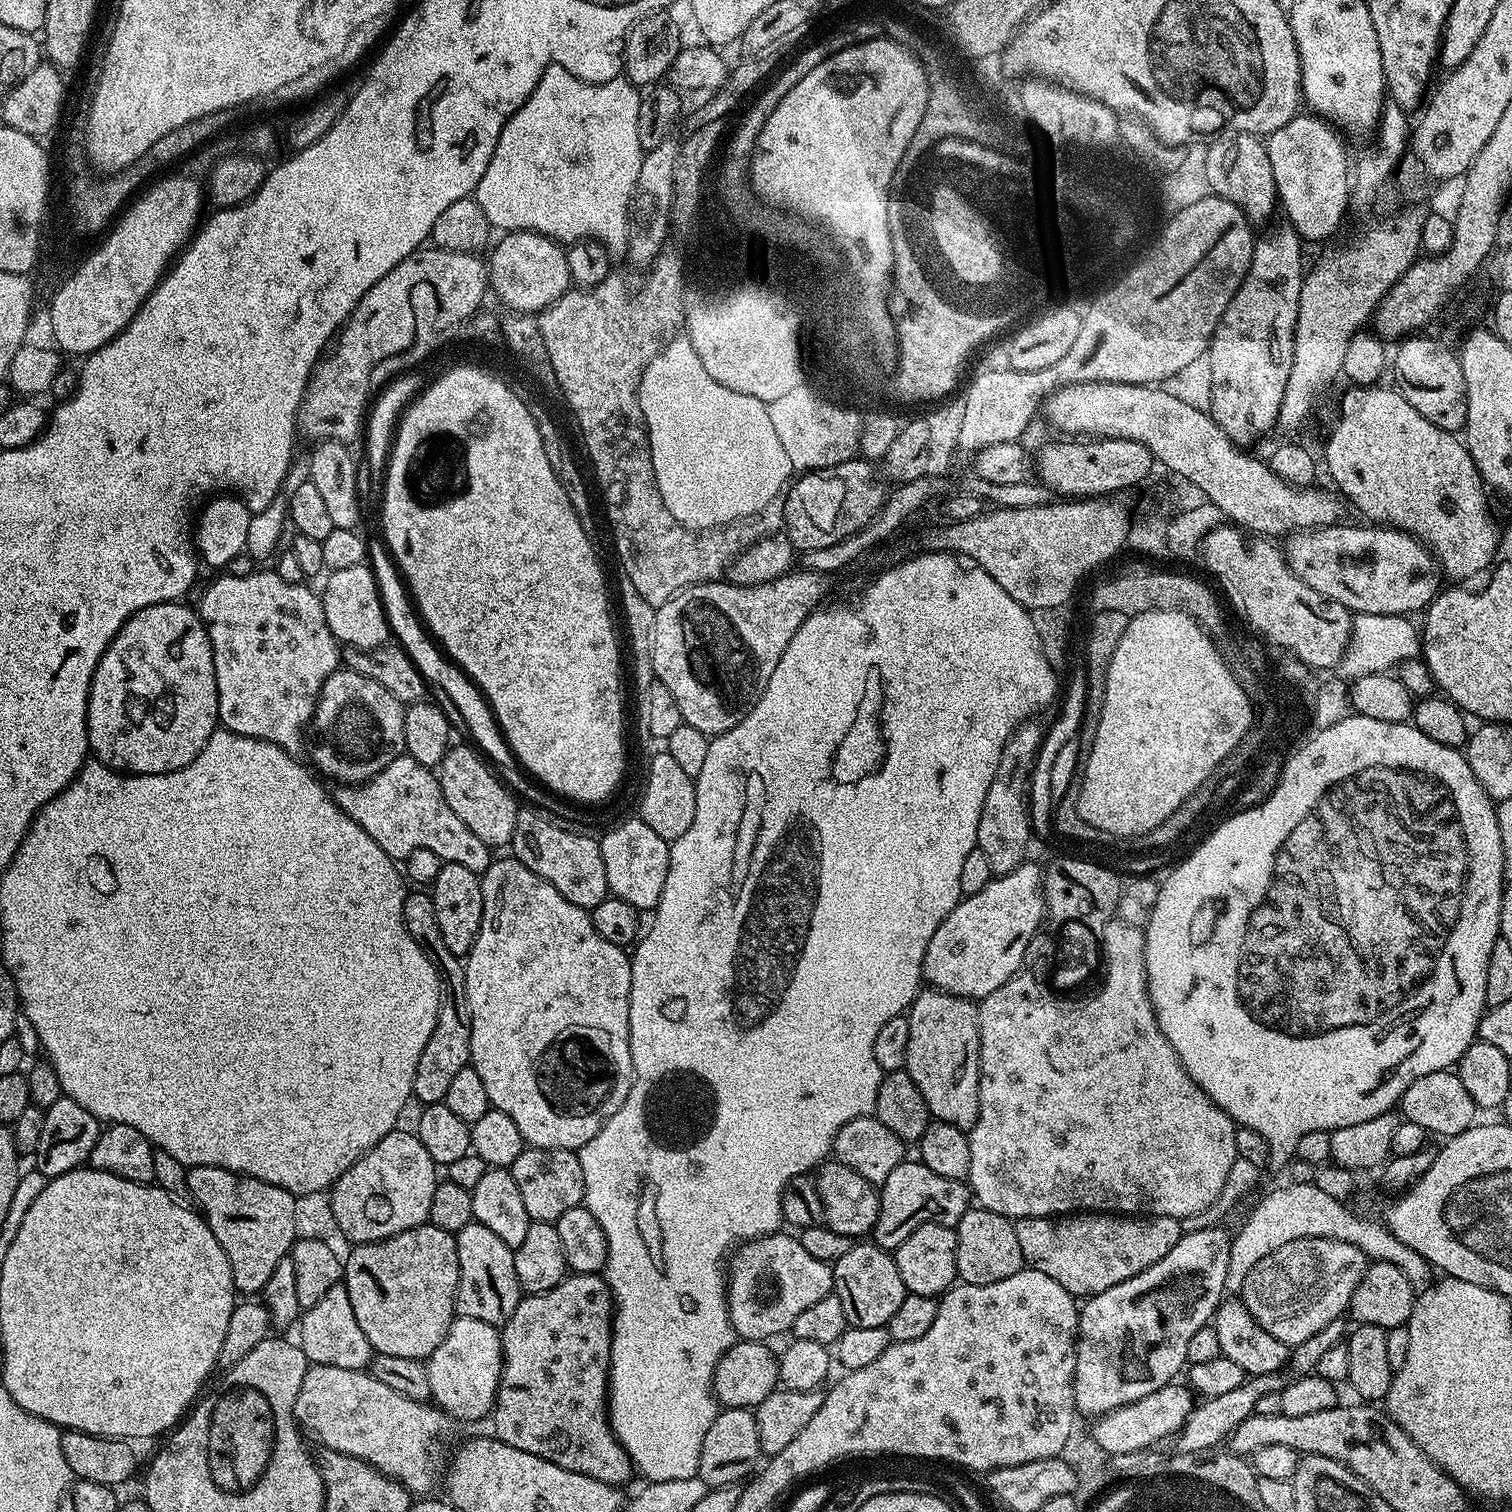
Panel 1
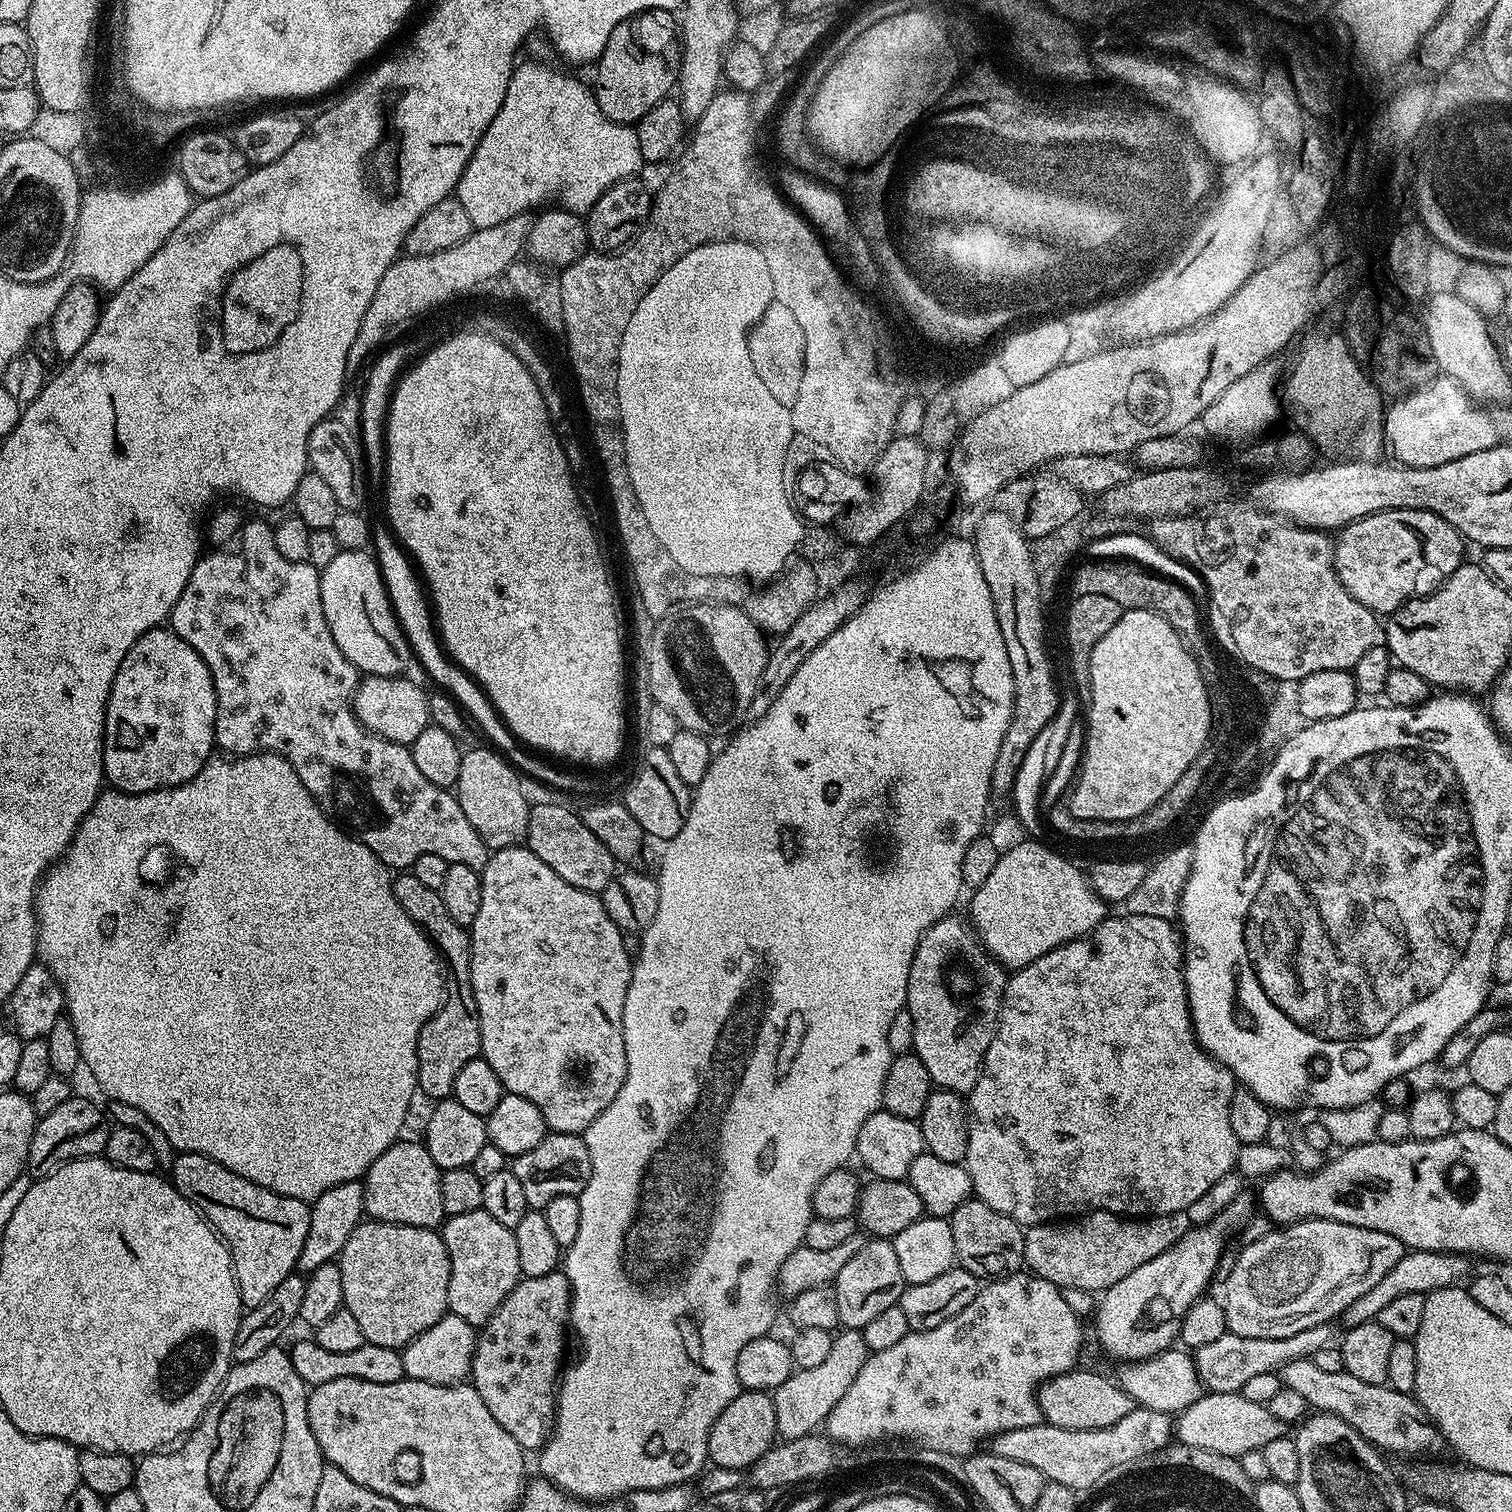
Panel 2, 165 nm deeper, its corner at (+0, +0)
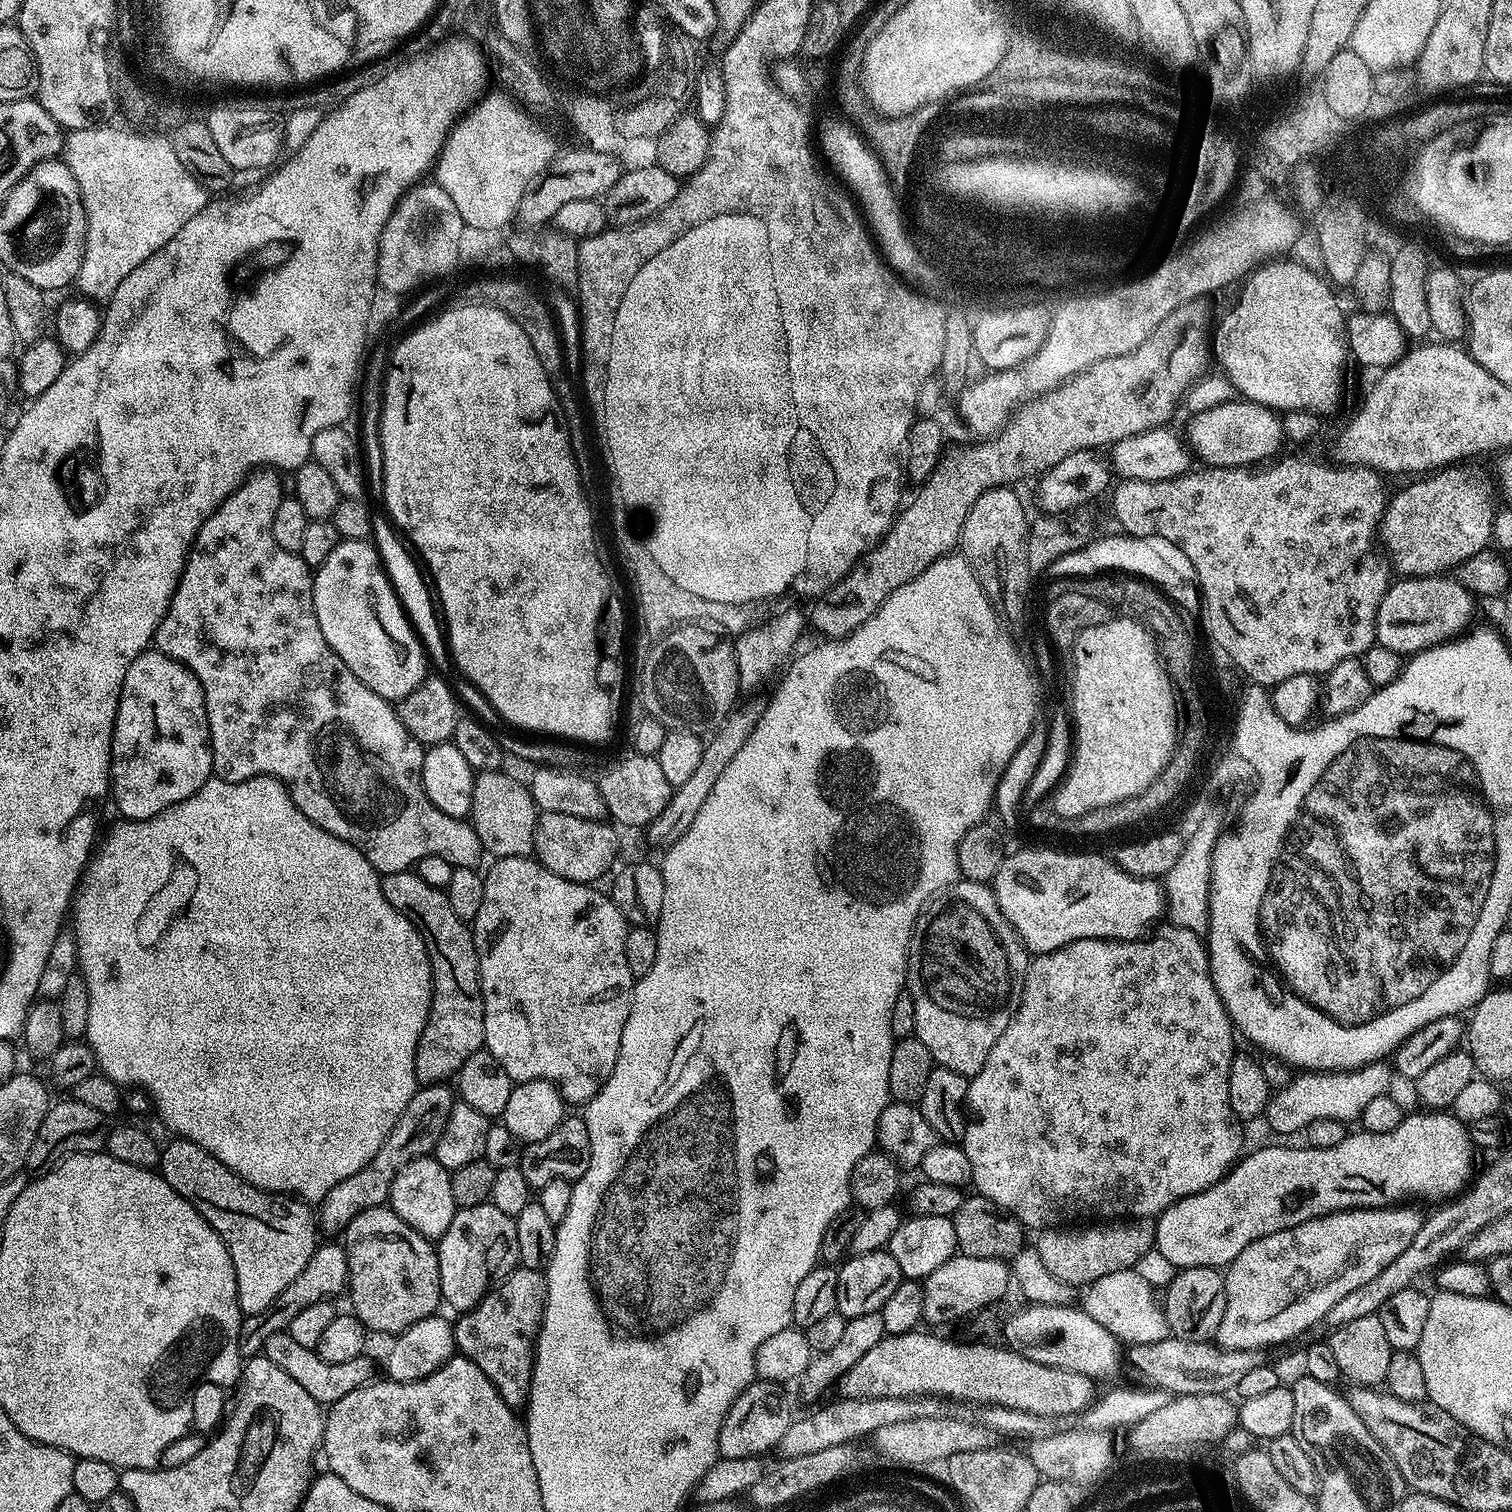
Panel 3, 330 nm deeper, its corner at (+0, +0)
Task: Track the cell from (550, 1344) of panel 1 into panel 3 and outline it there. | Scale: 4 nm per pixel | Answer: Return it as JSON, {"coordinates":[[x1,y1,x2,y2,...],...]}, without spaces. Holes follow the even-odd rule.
{"coordinates":[[517,1267,505,1280,493,1287,487,1296,483,1296,480,1303,470,1311,463,1313,454,1324,456,1333,456,1347,459,1355,464,1356,498,1390,502,1402,513,1410,520,1410,528,1403,528,1391,532,1385,532,1362,536,1351,536,1338,540,1334,540,1322,544,1318,544,1301,546,1299,546,1276,543,1271,535,1268]]}

